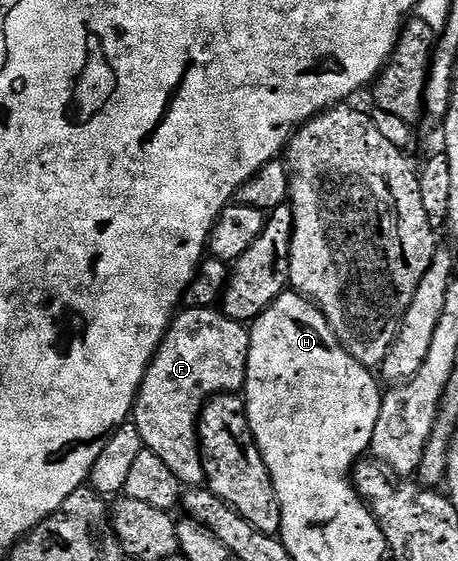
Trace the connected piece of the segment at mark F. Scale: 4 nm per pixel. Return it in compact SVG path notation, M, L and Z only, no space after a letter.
M186 307L181 313L175 314L174 322L166 330L166 338L158 347L158 354L146 370L132 408L132 422L140 433L143 446L156 453L173 471L179 470L178 457L199 456L198 419L204 404L215 395L238 393L245 388L249 348L250 332L247 324L232 321L217 310Z

